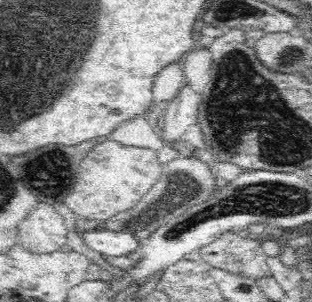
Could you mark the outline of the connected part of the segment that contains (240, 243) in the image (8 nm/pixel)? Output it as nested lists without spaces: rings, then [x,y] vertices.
[[[231,230],[215,238],[215,241],[207,247],[201,248],[202,262],[233,272],[245,272],[245,274],[256,279],[263,278],[266,275],[271,276],[266,262],[268,256],[259,243],[261,241],[253,241],[253,237],[248,232]]]

